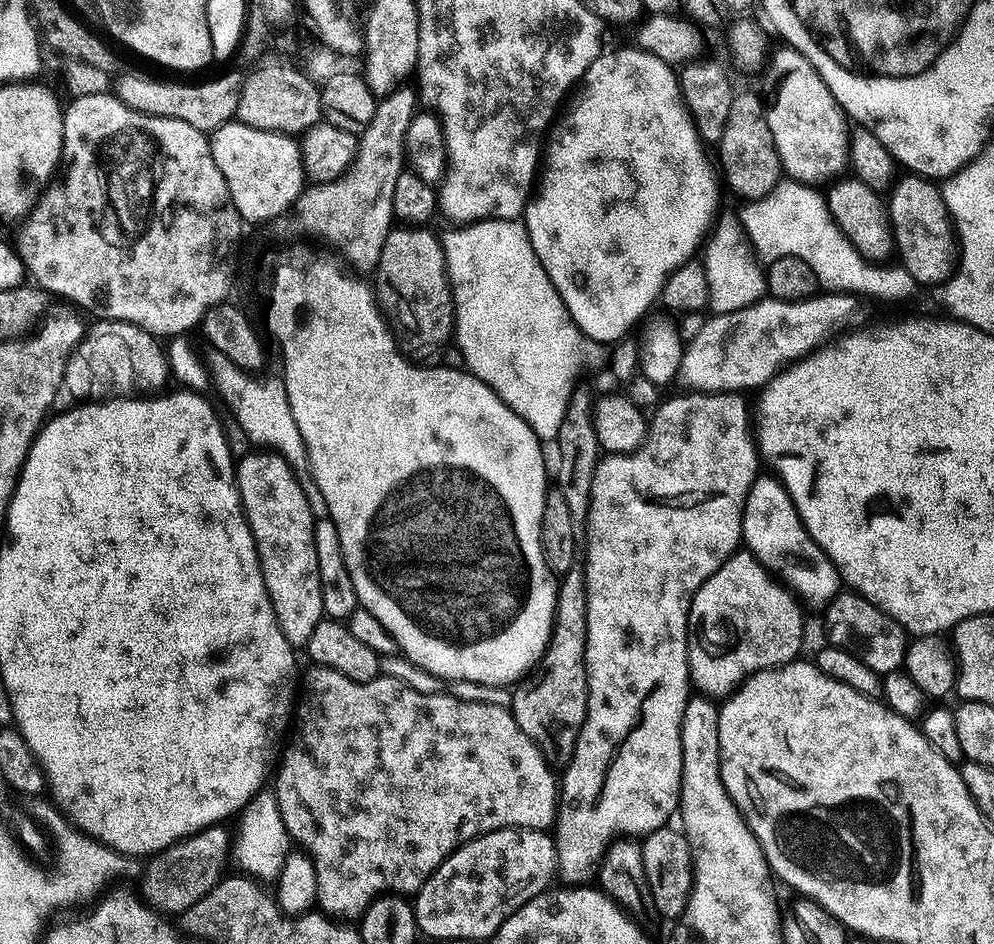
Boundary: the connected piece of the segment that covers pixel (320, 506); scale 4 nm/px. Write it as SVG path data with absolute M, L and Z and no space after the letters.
M215 353L209 361L209 371L212 373L212 384L218 388L223 400L230 404L237 424L248 436L249 440L259 447L273 448L281 455L293 469L297 480L306 494L307 505L310 506L313 519L327 519L329 507L322 490L312 480L308 466L308 452L305 450L305 440L297 423L294 422L293 412L290 410L288 392L281 377L268 378L265 381L256 380L253 375L234 366L225 355Z

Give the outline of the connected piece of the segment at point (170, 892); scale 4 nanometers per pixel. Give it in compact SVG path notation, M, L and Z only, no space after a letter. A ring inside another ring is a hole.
M223 823L211 824L208 828L203 828L201 832L196 832L185 840L180 840L178 843L170 845L164 851L155 853L147 861L147 864L149 863L148 877L144 880L145 893L143 892L147 903L164 914L173 914L172 912L183 914L187 908L194 906L194 902L201 900L221 880L222 873L225 871L223 868L227 866L228 856L230 860L230 853L234 848L233 837L231 835L228 837L228 832L224 827Z

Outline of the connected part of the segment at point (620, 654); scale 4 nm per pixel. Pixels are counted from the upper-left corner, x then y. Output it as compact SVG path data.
M689 391L686 396L672 396L663 401L658 408L651 413L650 423L648 426L648 435L645 445L641 450L637 450L631 454L608 454L597 463L596 473L592 475L592 489L590 490L590 510L588 511L588 522L586 525L586 541L588 540L588 553L582 556L584 562L584 577L586 578L586 654L584 655L584 665L586 666L586 678L588 679L588 713L584 719L582 730L578 734L578 742L571 760L594 760L594 768L590 768L590 780L592 776L598 776L594 780L594 790L590 792L590 810L598 810L600 796L606 792L606 778L610 776L610 768L614 764L614 760L682 760L682 738L680 731L682 730L682 722L684 721L684 711L688 705L688 697L690 695L690 673L688 671L688 611L692 605L694 594L702 586L702 582L706 582L706 578L710 578L722 566L722 562L726 562L732 556L732 553L741 547L742 537L744 535L744 504L748 501L748 492L752 488L752 483L756 481L758 469L756 469L756 456L758 460L758 444L754 439L754 420L748 417L748 404L743 400L743 395L735 392L698 392Z

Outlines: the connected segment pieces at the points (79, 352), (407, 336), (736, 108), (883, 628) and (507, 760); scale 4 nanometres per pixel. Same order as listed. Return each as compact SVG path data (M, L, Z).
M101 320L89 327L80 344L66 362L64 388L76 398L88 398L92 388L100 388L107 380L116 384L141 384L144 388L160 390L170 380L168 357L161 341L128 320Z
M428 226L393 227L374 269L374 295L379 307L390 317L390 328L398 337L400 351L413 362L431 361L428 359L438 355L454 336L448 263L444 261L441 237L435 236L430 229Z
M737 91L733 95L718 151L723 183L725 180L733 194L741 196L741 201L755 202L771 196L782 179L780 155L774 146L774 134L770 134L765 101L760 101L752 92Z
M841 590L833 600L829 600L824 612L824 628L828 631L827 643L833 648L841 648L854 656L862 664L877 674L899 669L904 662L910 643L909 633L894 618L890 618L878 606L860 595L859 592Z
M319 666L309 667L309 672L302 676L302 687L298 692L298 703L294 708L294 727L290 732L290 739L287 741L286 747L283 749L284 761L280 764L280 773L276 776L276 789L274 789L274 795L276 797L276 808L280 812L282 822L286 826L289 837L293 841L296 840L301 849L311 858L314 866L314 870L317 874L317 896L316 904L319 911L333 917L333 918L359 918L364 915L368 905L381 894L415 894L420 891L425 882L434 874L434 870L438 870L438 866L447 856L456 851L466 842L470 842L475 836L484 836L487 832L496 832L500 828L535 828L537 830L548 830L556 824L558 820L558 776L554 771L553 765L549 761L545 760L544 755L538 750L538 746L532 739L529 738L525 732L518 726L518 722L512 716L511 711L507 707L499 708L496 704L483 704L480 700L459 700L456 696L431 696L428 692L419 692L416 688L411 688L408 684L403 684L400 680L395 680L392 676L387 674L381 674L375 676L372 680L366 682L358 682L357 680L351 680L346 678L342 674L338 674L334 670L329 668L321 668Z

